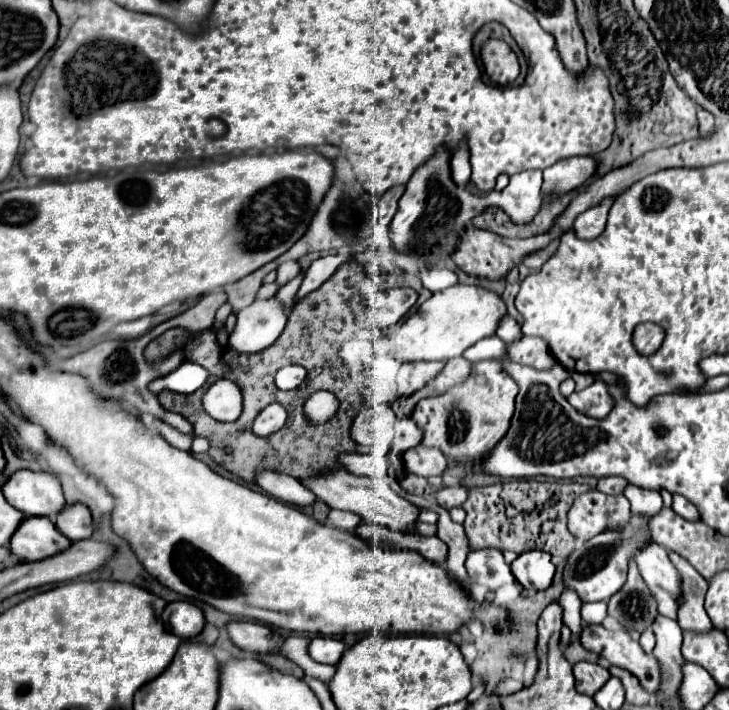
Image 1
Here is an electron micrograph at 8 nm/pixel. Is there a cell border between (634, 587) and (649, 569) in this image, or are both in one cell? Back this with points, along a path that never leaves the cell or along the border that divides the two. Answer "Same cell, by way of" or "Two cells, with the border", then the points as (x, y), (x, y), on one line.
Two cells, with the border (634, 558), (636, 560), (640, 575), (644, 578), (645, 584), (648, 584), (649, 592), (652, 592), (652, 595), (656, 598), (659, 614)

